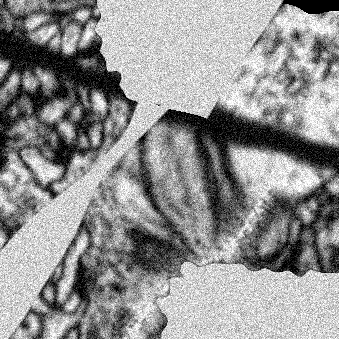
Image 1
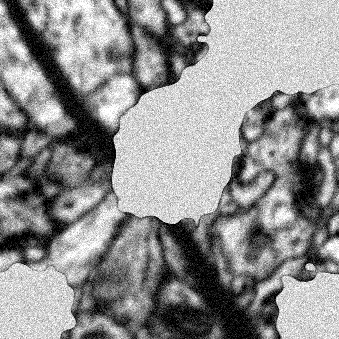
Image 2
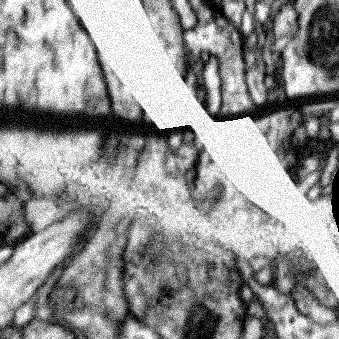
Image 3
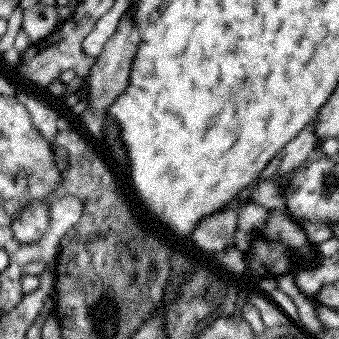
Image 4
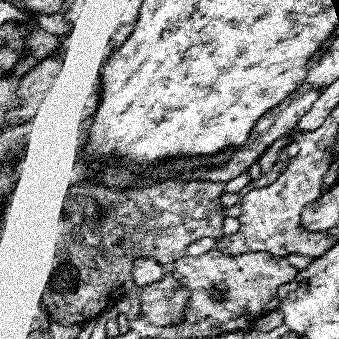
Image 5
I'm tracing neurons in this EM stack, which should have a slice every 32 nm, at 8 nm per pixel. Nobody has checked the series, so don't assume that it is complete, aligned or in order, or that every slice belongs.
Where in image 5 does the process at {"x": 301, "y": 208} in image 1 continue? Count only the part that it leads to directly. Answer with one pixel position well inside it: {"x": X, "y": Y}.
{"x": 53, "y": 24}

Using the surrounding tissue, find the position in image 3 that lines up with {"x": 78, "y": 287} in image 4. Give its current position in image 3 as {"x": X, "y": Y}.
{"x": 226, "y": 293}

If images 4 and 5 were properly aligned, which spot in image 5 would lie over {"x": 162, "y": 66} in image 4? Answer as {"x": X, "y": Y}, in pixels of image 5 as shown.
{"x": 262, "y": 81}

